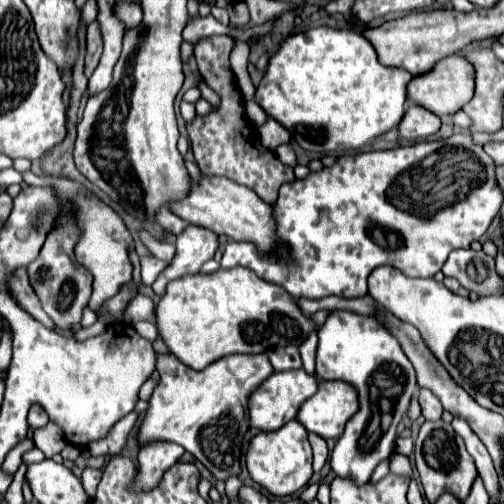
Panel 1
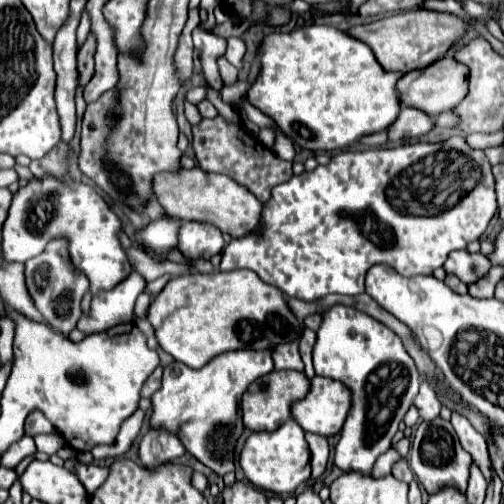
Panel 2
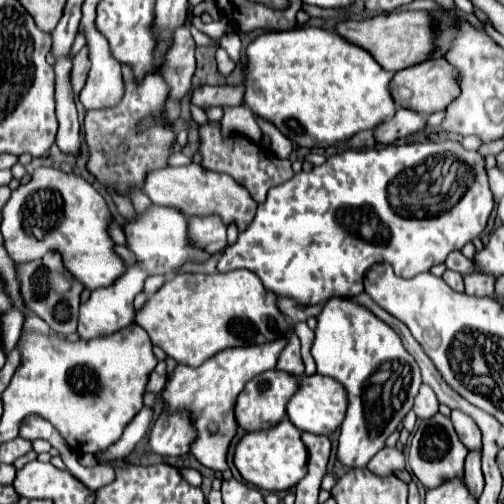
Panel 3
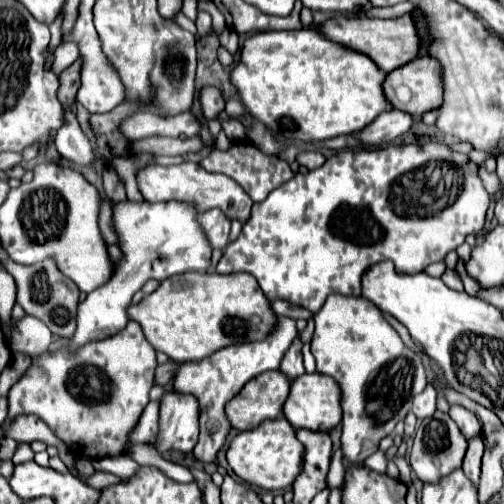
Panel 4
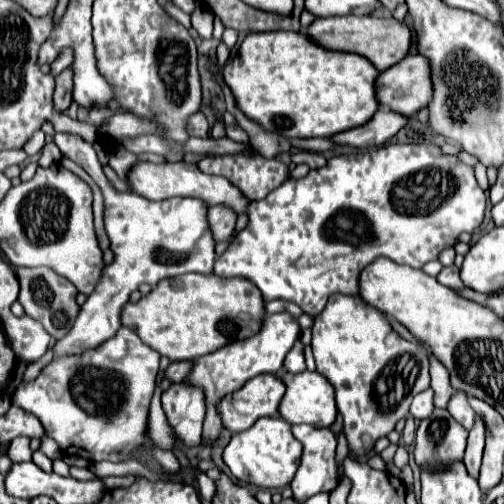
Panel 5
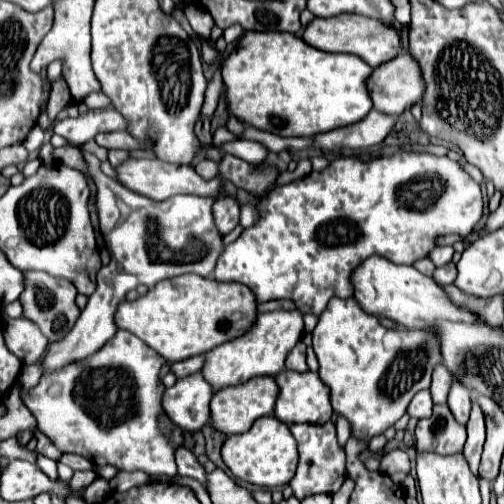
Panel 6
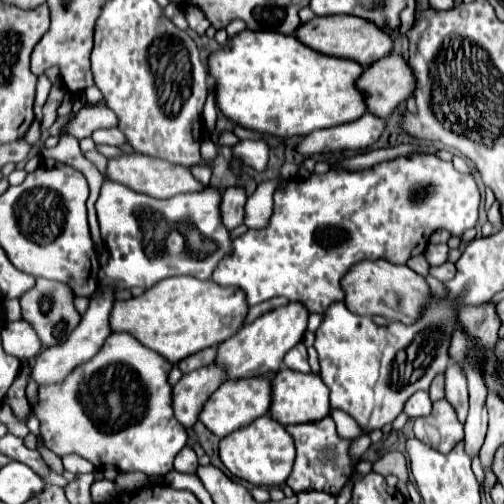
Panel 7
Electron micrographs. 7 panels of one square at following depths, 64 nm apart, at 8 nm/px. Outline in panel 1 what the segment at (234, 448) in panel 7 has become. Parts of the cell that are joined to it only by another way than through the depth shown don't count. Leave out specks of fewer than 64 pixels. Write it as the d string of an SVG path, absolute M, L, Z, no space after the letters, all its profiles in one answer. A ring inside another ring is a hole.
M292 420L274 432L260 432L250 440L246 468L250 478L274 496L290 496L298 492L312 478L312 448L308 442L308 432L298 420Z

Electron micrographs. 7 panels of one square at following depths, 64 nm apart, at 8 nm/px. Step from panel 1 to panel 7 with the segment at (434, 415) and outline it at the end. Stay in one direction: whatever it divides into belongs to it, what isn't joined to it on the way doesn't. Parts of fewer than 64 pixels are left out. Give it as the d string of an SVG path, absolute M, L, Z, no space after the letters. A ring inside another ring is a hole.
M414 392L408 402L404 404L404 412L410 416L410 418L418 418L418 416L428 416L432 410L432 402L430 402L430 396L428 392Z

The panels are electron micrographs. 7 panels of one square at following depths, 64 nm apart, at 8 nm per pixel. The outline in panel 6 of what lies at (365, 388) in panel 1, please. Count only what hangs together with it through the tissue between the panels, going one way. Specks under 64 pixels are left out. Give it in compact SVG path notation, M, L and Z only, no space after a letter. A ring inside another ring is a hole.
M332 298L332 300L328 302L328 308L320 314L318 326L314 328L312 336L314 336L314 344L312 344L312 348L314 348L314 352L316 352L316 356L318 356L318 362L320 362L320 370L318 370L318 374L320 374L322 382L330 388L330 402L332 402L332 408L334 408L338 414L346 416L346 418L350 420L350 424L352 424L352 434L354 434L356 438L366 440L366 442L368 442L372 436L382 434L386 428L394 426L394 422L406 412L406 408L408 408L412 396L414 396L416 392L424 390L424 388L430 388L430 376L432 376L432 370L434 370L438 364L442 364L442 356L440 356L440 340L436 340L436 332L432 332L430 328L428 328L428 330L408 330L408 328L404 328L404 326L398 326L398 330L394 330L394 328L388 330L388 328L384 328L384 326L378 322L376 316L366 314L366 312L358 306L358 302L352 300L352 298L348 298L348 300Z

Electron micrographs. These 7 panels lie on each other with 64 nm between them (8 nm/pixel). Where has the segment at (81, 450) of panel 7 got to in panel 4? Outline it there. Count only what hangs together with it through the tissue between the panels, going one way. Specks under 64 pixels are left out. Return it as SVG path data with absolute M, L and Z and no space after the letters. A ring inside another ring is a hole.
M128 324L118 334L86 344L78 350L58 350L56 354L42 354L32 362L28 372L12 386L8 394L8 418L16 418L20 414L36 414L40 416L54 432L64 440L74 456L86 456L92 460L98 458L112 458L124 454L130 432L136 428L142 410L150 402L148 394L154 386L154 370L156 370L156 350L144 340L138 324Z

